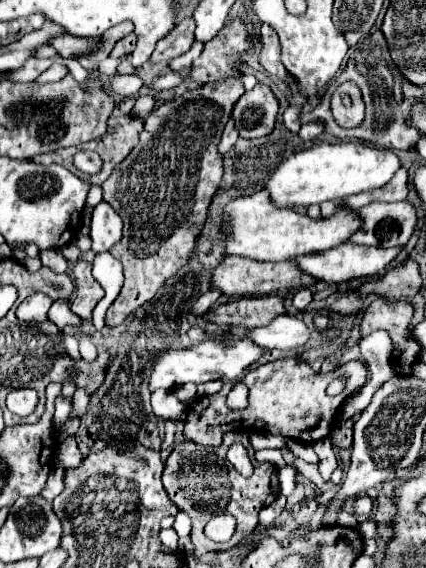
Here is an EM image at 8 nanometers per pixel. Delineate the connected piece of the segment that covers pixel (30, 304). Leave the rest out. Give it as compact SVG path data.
M35 293L27 297L19 307L17 307L17 317L21 321L47 321L47 311L51 307L51 299L47 295Z

